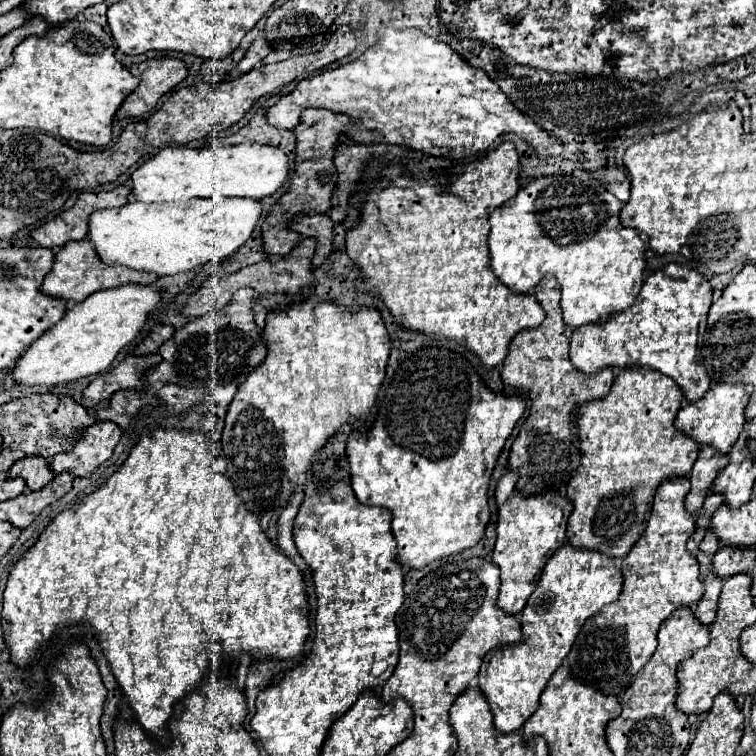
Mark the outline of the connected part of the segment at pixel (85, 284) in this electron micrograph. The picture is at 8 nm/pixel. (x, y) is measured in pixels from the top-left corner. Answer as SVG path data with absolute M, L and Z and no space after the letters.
M80 240L80 242L70 242L62 250L56 252L54 266L46 274L40 290L42 290L42 294L62 298L66 302L70 302L70 300L82 302L86 296L90 296L98 290L108 290L108 288L116 288L116 286L124 286L124 284L154 284L156 278L158 278L156 274L134 272L126 266L106 266L98 258L94 246L88 240Z

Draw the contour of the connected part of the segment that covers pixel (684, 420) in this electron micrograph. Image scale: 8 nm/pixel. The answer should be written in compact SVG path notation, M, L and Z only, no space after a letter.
M718 384L718 386L712 386L698 402L686 404L684 408L680 408L674 424L678 430L686 432L696 442L712 444L716 450L726 454L728 448L732 448L734 442L738 440L738 434L742 432L742 426L746 422L744 408L748 404L750 394L752 394L750 384Z

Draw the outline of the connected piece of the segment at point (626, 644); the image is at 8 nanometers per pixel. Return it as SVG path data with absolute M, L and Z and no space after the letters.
M666 478L662 486L658 488L654 496L652 514L648 520L648 526L642 534L642 538L632 546L628 556L622 560L622 574L624 574L624 586L620 592L620 598L606 608L598 610L592 618L586 620L582 626L570 654L568 654L568 666L576 678L582 678L588 686L596 686L606 694L622 696L626 686L634 680L634 676L640 672L640 668L650 660L650 656L656 650L656 634L660 624L680 606L694 606L704 590L700 580L700 568L698 560L688 552L686 542L696 530L696 518L690 516L684 508L684 498L690 492L690 478Z

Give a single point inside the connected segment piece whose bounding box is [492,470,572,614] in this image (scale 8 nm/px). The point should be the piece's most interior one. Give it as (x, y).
(530, 530)

